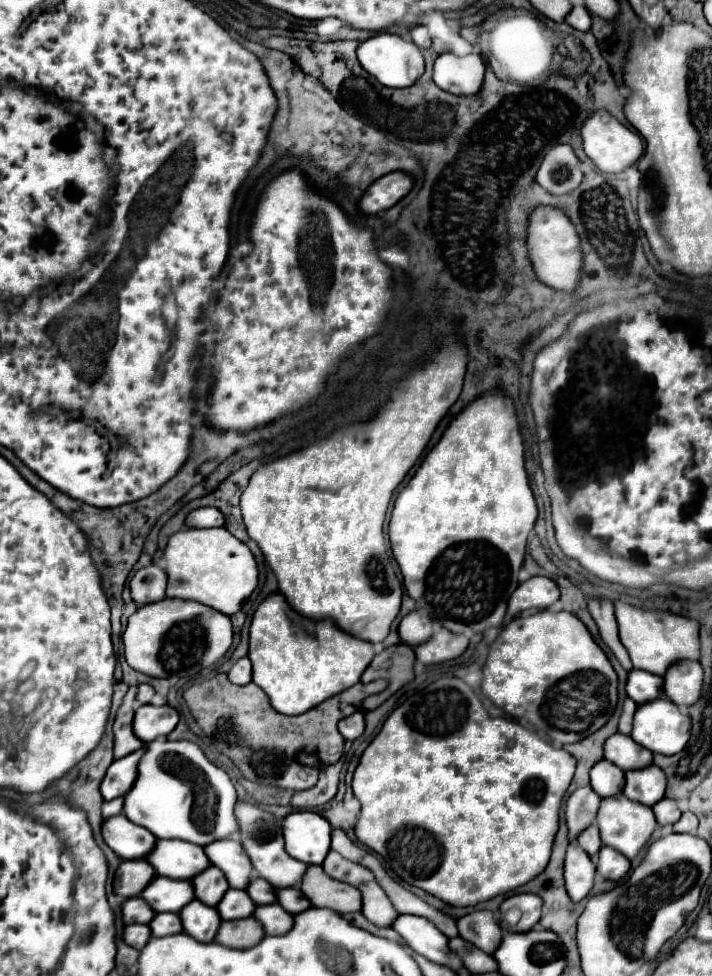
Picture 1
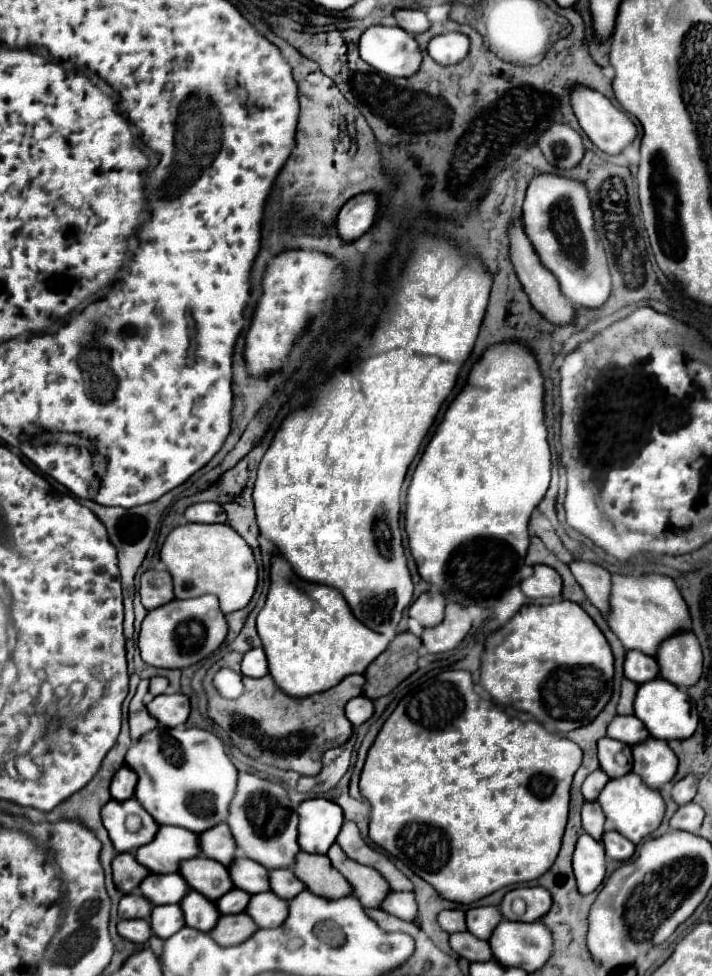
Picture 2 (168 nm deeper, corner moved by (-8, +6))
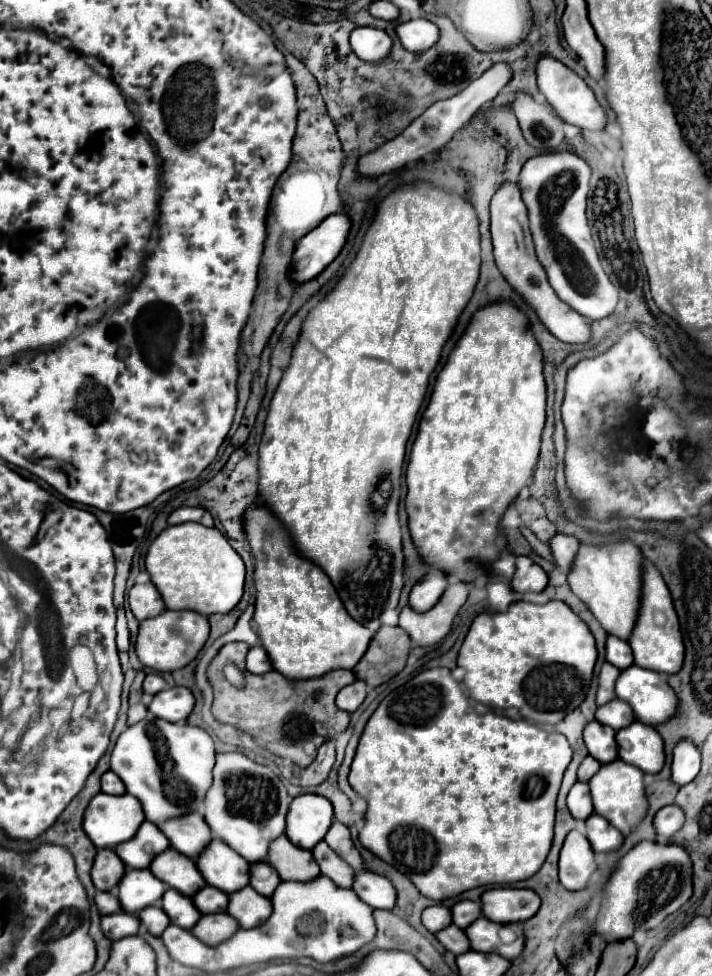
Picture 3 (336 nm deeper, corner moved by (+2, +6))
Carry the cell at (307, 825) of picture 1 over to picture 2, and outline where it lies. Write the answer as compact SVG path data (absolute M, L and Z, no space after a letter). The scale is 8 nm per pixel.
M307 799L299 805L299 847L307 853L325 853L343 825L343 811L327 799Z

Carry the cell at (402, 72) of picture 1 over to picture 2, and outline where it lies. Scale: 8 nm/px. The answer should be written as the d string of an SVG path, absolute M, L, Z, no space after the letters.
M369 27L361 35L359 53L371 67L391 77L411 77L423 61L419 43L401 27Z

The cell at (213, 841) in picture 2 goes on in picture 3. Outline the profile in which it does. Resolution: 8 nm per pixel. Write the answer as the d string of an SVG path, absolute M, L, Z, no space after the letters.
M191 811L189 815L179 815L177 819L167 819L157 827L169 839L169 845L173 845L173 849L189 855L191 859L195 859L211 841L209 825L197 811Z

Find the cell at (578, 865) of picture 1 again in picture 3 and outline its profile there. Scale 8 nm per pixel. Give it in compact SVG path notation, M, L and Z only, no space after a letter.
M573 829L563 843L559 853L559 881L569 891L579 891L587 885L591 873L597 869L593 849L587 837Z

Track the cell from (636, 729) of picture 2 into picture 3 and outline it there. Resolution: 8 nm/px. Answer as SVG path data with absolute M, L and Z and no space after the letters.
M611 699L609 703L597 707L595 719L599 723L609 725L615 731L619 731L619 729L631 725L635 721L635 715L633 715L633 709L629 707L629 703L623 703L623 699Z

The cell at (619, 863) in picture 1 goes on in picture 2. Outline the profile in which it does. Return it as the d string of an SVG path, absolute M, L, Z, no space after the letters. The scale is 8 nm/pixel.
M607 831L603 835L603 847L605 847L607 857L611 857L615 861L627 861L635 853L635 845L629 839L625 839L623 835L619 835L617 831Z

